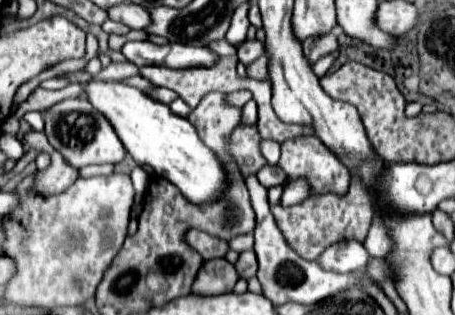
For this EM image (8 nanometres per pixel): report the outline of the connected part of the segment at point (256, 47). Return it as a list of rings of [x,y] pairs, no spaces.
[[[257,38],[245,40],[245,42],[239,46],[239,60],[247,66],[247,64],[253,62],[255,58],[259,58],[261,52],[263,52],[263,42],[259,42]]]

